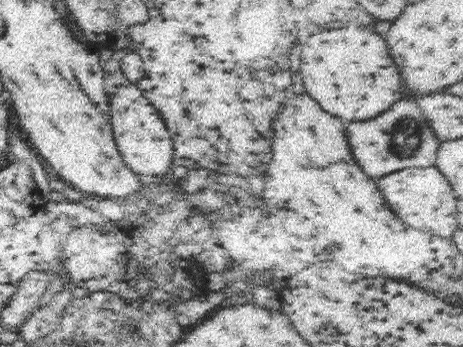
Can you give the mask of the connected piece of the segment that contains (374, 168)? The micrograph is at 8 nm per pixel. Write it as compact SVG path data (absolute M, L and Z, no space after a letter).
M413 101L395 105L391 113L383 115L377 121L351 123L347 127L347 139L353 149L355 161L371 177L381 177L387 173L403 171L407 167L431 167L437 161L439 139L431 131L431 126L425 123L425 118L421 115L417 103Z

